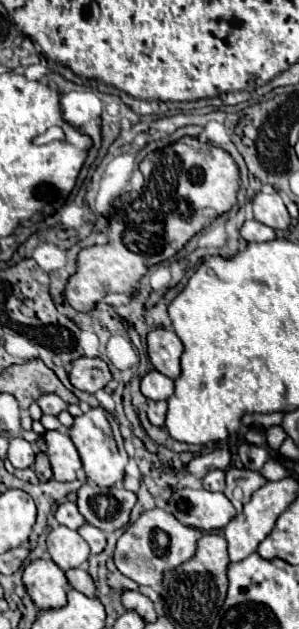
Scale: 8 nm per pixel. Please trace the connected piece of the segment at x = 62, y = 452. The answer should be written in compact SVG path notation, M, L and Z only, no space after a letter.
M46 431L42 435L48 443L48 459L52 465L52 473L56 481L74 481L76 473L82 469L82 461L78 449L72 439L62 431Z

